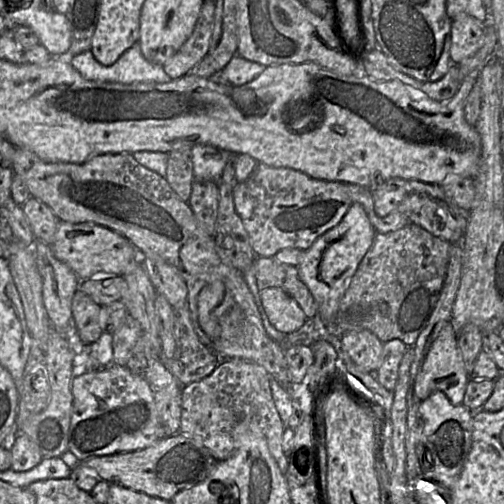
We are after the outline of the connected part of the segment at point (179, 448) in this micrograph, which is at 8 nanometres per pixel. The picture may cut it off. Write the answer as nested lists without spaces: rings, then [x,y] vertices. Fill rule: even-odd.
[[[177,433],[141,450],[90,457],[78,461],[78,464],[91,469],[99,479],[110,484],[120,484],[150,496],[172,501],[179,491],[202,482],[217,461],[201,443]]]

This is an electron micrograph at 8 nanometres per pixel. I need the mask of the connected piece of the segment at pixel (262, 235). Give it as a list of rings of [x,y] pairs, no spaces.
[[[258,163],[251,175],[245,181],[238,182],[233,191],[236,212],[249,236],[255,256],[274,258],[284,249],[304,252],[320,236],[337,226],[352,204],[344,184],[346,183],[317,180],[293,169],[274,168]]]

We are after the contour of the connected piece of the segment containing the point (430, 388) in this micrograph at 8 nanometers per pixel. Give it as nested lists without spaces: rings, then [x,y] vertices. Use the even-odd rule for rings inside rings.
[[[448,322],[443,326],[426,354],[413,382],[413,394],[420,401],[423,401],[434,392],[442,392],[454,406],[460,406],[469,381],[470,377],[466,367],[464,367],[453,325]]]

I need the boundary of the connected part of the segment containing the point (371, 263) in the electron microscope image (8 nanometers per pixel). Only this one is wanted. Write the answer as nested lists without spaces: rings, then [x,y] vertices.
[[[409,224],[399,230],[396,230],[391,233],[387,234],[376,234],[376,237],[374,239],[374,242],[372,246],[370,247],[369,251],[367,254],[364,256],[362,261],[360,262],[352,280],[343,294],[342,298],[339,301],[339,306],[337,312],[334,314],[334,316],[331,318],[329,322],[324,322],[320,315],[317,313],[312,319],[306,320],[305,324],[299,328],[296,332],[290,335],[286,335],[282,342],[280,342],[280,346],[283,350],[288,350],[293,347],[298,347],[298,346],[308,346],[311,347],[315,345],[318,342],[321,341],[327,341],[330,342],[335,349],[337,350],[337,356],[338,353],[340,352],[340,341],[341,338],[346,334],[350,332],[356,332],[356,331],[361,331],[361,330],[368,330],[371,333],[373,333],[377,338],[384,344],[388,341],[391,340],[400,340],[402,341],[407,347],[413,347],[414,344],[416,343],[419,335],[421,332],[427,327],[429,320],[437,306],[439,296],[441,289],[444,284],[445,276],[446,276],[446,271],[447,271],[447,265],[449,262],[449,255],[450,255],[450,245],[451,243],[436,237],[426,231],[425,229],[421,228],[418,225],[415,224]]]

